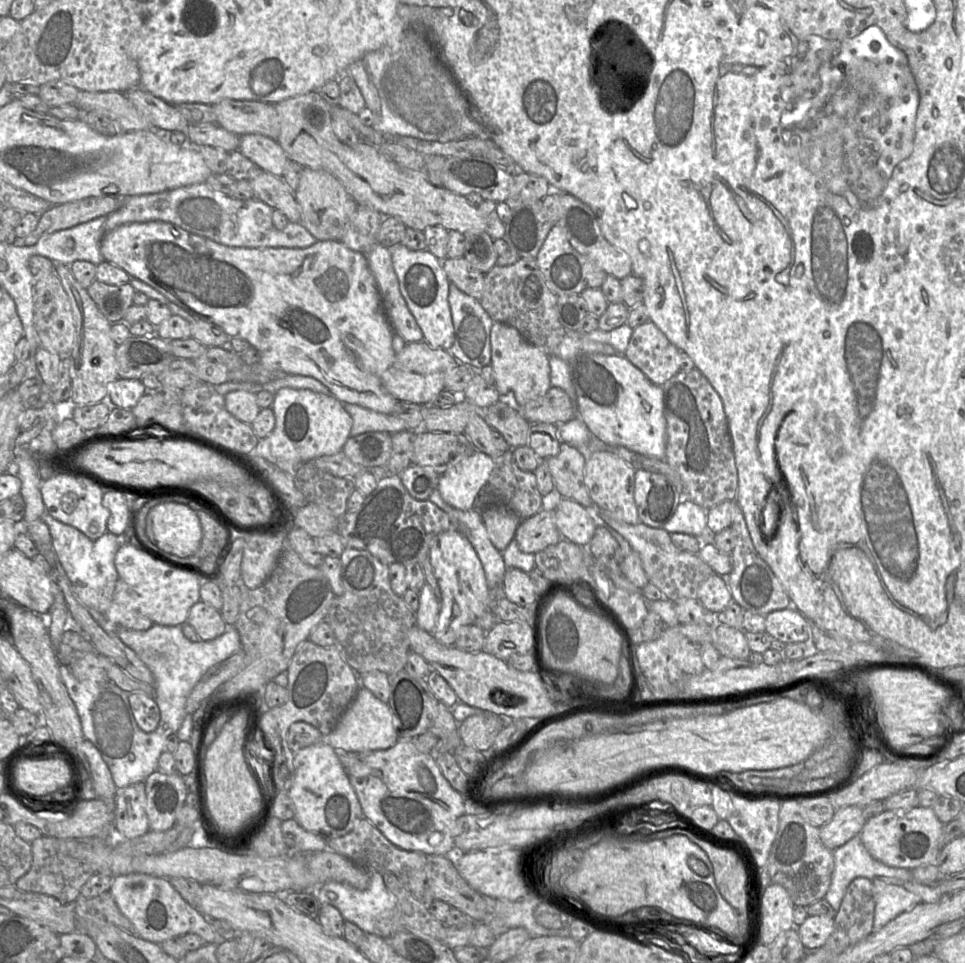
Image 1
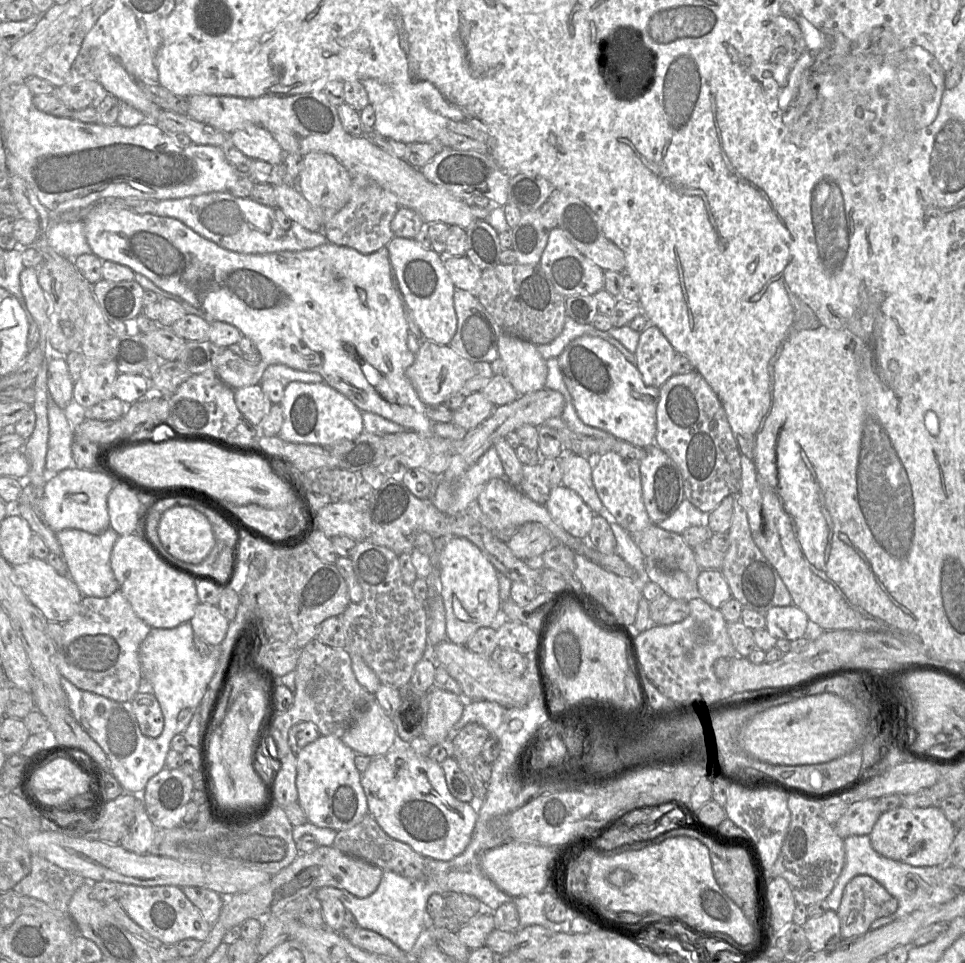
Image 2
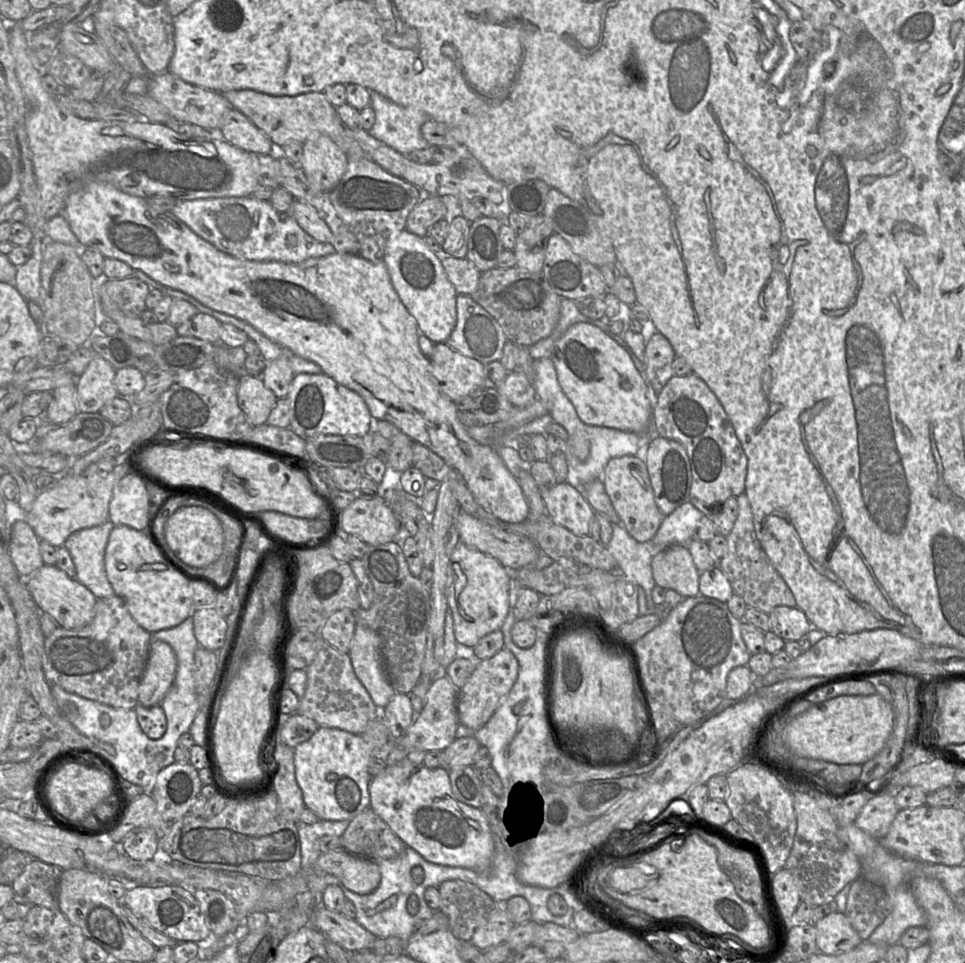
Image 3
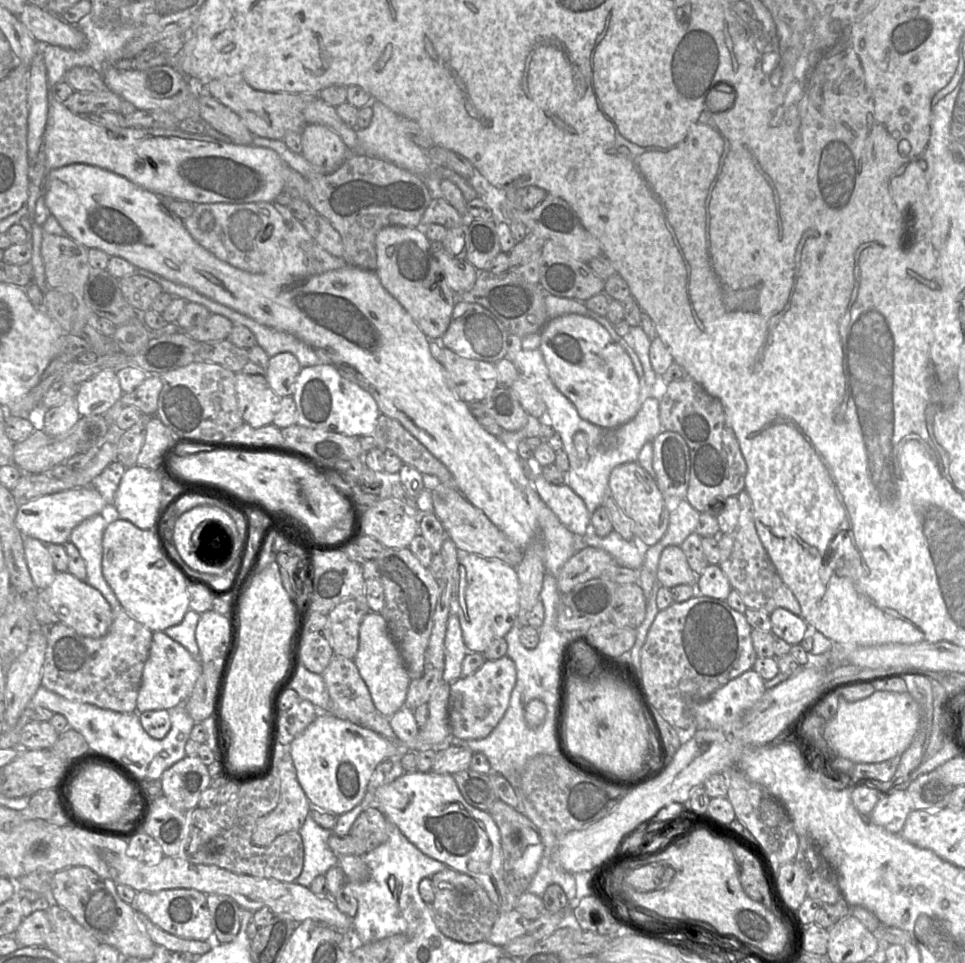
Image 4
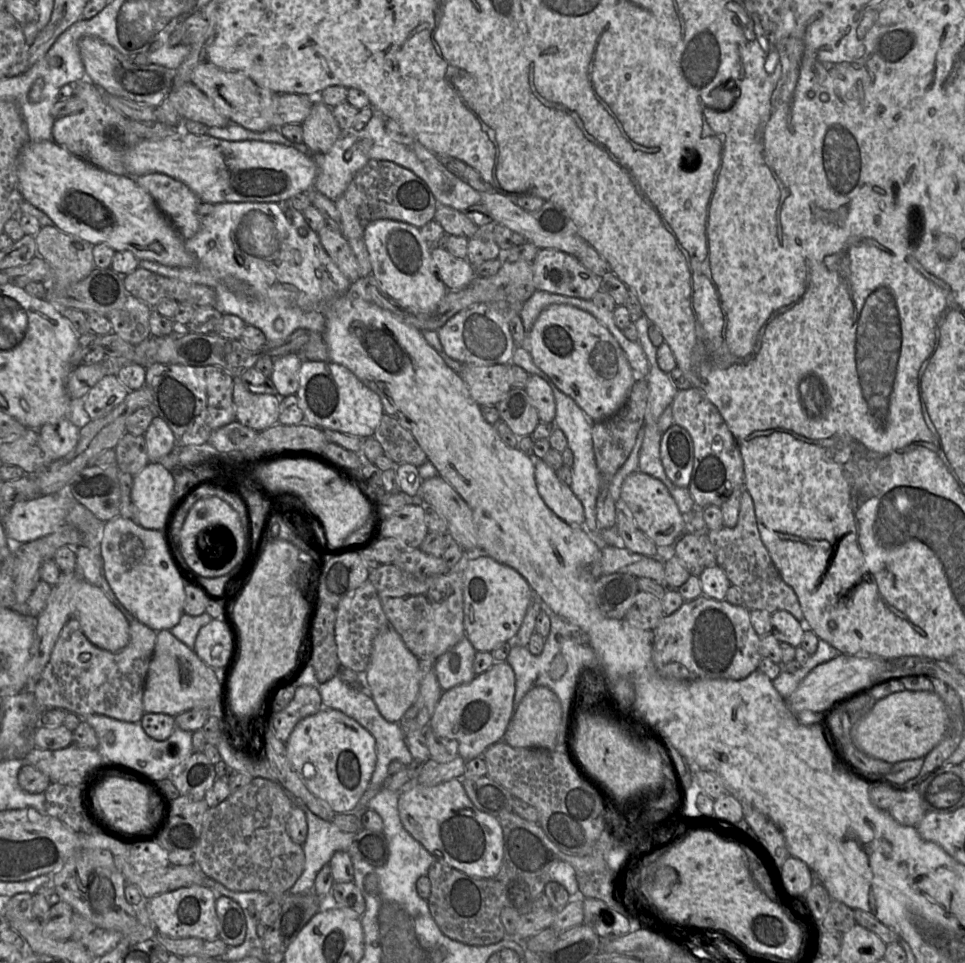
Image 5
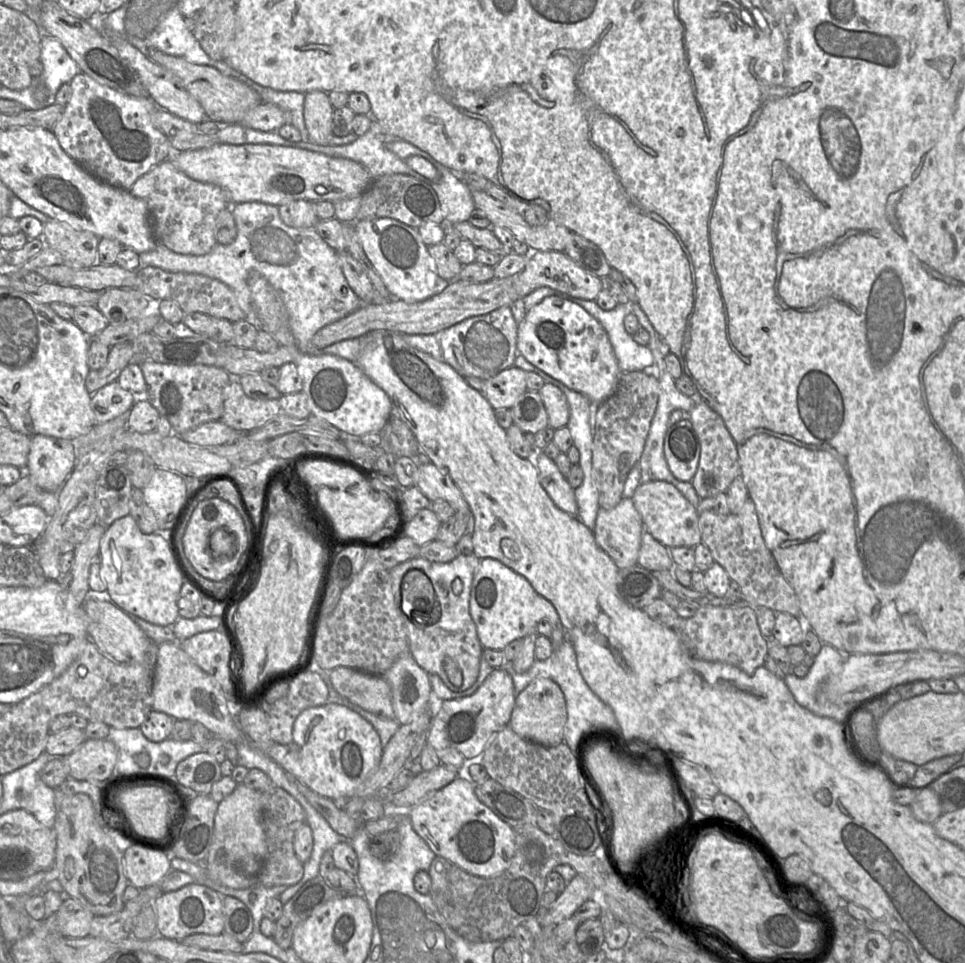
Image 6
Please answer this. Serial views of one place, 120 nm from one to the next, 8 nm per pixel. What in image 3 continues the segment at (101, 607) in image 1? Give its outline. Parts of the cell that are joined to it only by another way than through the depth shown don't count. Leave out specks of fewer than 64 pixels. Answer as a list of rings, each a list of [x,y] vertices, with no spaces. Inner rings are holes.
[[[107,520],[101,525],[84,528],[72,533],[64,543],[64,547],[69,551],[75,565],[75,578],[87,587],[97,599],[115,595],[106,575],[104,561],[109,535],[114,527],[114,524]]]

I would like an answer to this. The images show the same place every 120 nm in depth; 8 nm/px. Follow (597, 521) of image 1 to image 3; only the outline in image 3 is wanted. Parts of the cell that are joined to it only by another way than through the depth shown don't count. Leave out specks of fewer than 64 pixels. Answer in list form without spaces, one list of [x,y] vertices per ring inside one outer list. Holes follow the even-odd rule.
[[[567,482],[550,489],[541,489],[546,513],[552,520],[577,536],[590,536],[590,526],[596,513],[580,489]]]

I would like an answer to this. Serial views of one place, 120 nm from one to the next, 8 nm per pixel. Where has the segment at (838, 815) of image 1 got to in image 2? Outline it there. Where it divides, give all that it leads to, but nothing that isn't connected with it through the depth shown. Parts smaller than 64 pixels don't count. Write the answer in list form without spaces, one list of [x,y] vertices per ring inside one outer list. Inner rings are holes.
[[[877,799],[850,801],[848,808],[833,827],[843,839],[852,835],[869,835],[881,813]]]

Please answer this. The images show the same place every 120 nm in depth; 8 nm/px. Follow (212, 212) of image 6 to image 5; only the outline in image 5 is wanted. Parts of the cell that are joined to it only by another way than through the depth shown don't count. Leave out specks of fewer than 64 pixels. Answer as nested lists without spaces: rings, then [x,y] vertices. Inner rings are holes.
[[[158,172],[133,178],[151,194],[183,240],[190,239],[198,232],[200,218],[197,210],[201,201],[186,184]]]

